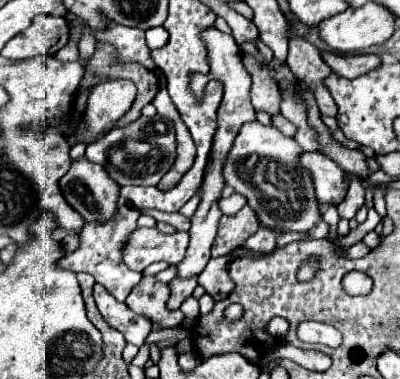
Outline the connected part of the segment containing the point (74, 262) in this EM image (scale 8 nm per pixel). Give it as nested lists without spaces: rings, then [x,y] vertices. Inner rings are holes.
[[[119,198],[115,216],[107,222],[89,222],[89,224],[85,224],[83,232],[79,234],[81,236],[81,246],[73,254],[63,256],[63,260],[59,260],[57,266],[65,268],[65,270],[71,270],[71,272],[89,272],[99,284],[103,284],[109,290],[111,296],[115,296],[119,302],[125,302],[125,298],[139,284],[143,274],[133,272],[123,264],[119,244],[123,244],[123,240],[127,240],[127,236],[135,230],[139,216],[141,216],[141,212],[133,204]]]

